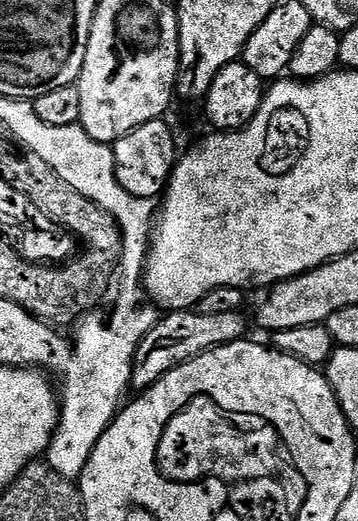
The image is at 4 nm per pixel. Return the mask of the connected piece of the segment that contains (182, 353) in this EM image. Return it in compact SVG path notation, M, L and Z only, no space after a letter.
M195 309L165 313L141 340L137 354L133 358L131 389L136 392L148 390L159 378L178 368L183 362L197 358L199 354L213 350L216 346L241 341L248 330L248 322L244 317L241 312L221 312L214 316L206 316Z

